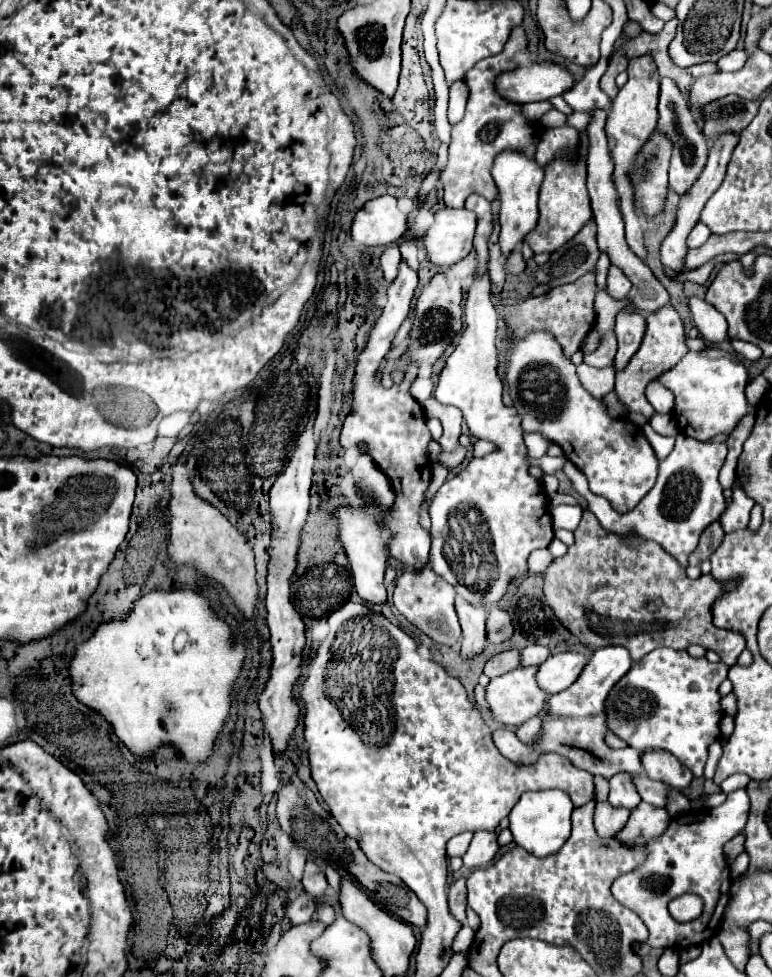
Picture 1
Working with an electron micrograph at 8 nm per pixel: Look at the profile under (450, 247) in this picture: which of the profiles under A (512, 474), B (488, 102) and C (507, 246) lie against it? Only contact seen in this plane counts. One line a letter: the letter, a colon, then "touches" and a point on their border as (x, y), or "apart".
A: touches (475, 226)
B: touches (454, 207)
C: apart

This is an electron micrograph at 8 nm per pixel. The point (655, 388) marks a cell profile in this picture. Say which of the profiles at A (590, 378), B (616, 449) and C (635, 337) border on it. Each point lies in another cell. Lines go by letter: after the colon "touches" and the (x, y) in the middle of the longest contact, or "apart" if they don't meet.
A: apart
B: apart
C: apart

